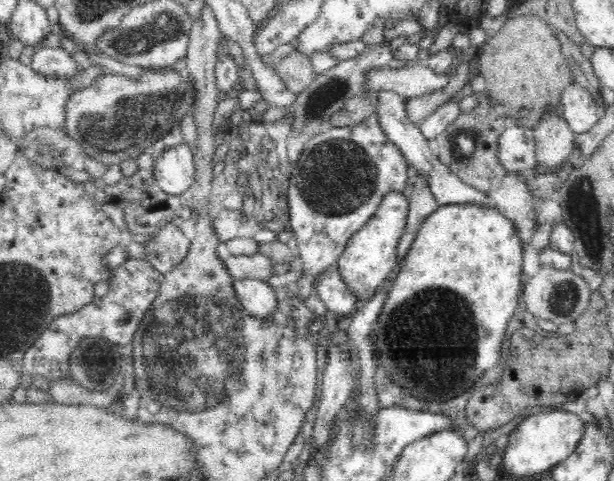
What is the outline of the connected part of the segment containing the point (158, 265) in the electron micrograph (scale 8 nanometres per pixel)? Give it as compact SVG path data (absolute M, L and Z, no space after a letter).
M165 223L161 227L161 231L153 233L152 242L143 242L148 252L145 259L149 264L153 265L159 273L169 273L175 265L179 265L187 253L191 245L189 240L179 227L175 227L172 223Z

